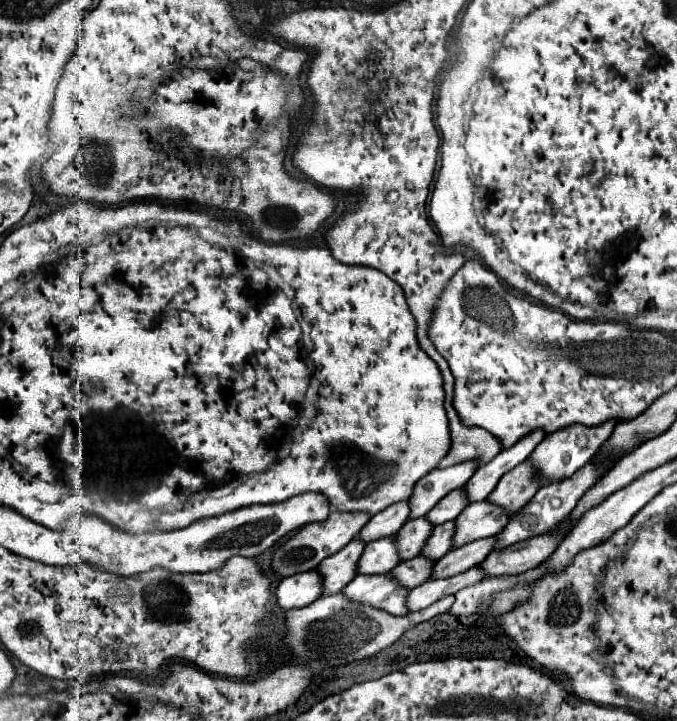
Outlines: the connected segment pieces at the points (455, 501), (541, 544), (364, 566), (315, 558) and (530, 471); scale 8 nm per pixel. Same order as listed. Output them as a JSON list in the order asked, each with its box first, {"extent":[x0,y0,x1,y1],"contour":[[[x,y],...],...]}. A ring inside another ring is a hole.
[{"extent":[426,490,468,526],"contour":[[[452,490],[448,496],[444,496],[428,514],[426,520],[430,520],[434,526],[436,524],[444,524],[448,520],[454,520],[464,508],[468,506],[468,498],[466,492],[460,490]]]},{"extent":[478,520,568,576],"contour":[[[564,520],[552,534],[536,536],[524,542],[518,542],[506,550],[496,550],[478,564],[478,568],[486,568],[486,576],[512,576],[522,574],[530,568],[540,566],[562,542],[562,534],[568,530],[568,520]]]},{"extent":[358,538,400,574],"contour":[[[380,538],[368,542],[360,560],[358,560],[358,574],[388,574],[400,562],[398,550],[392,538]]]},{"extent":[272,510,370,578],"contour":[[[332,510],[330,516],[324,522],[316,522],[316,524],[306,524],[302,526],[290,540],[286,540],[272,556],[272,572],[280,578],[298,574],[298,572],[308,572],[314,570],[326,556],[336,554],[340,548],[344,548],[352,538],[356,538],[356,534],[362,530],[362,526],[370,520],[370,516],[366,512],[338,512]]]},{"extent":[488,462,540,514],"contour":[[[530,462],[518,464],[510,474],[504,474],[498,482],[498,486],[488,496],[488,502],[504,508],[506,512],[514,514],[524,504],[530,502],[530,498],[538,492],[540,484],[534,476],[534,468]]]}]

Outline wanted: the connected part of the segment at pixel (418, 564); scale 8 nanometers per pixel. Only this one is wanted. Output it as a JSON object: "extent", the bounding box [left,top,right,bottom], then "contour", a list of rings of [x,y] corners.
{"extent":[390,556,434,590],"contour":[[[416,556],[410,560],[404,560],[402,564],[398,564],[398,568],[394,568],[394,572],[390,572],[392,580],[396,580],[398,586],[412,590],[414,586],[426,582],[430,578],[434,562],[424,558],[424,556]]]}

